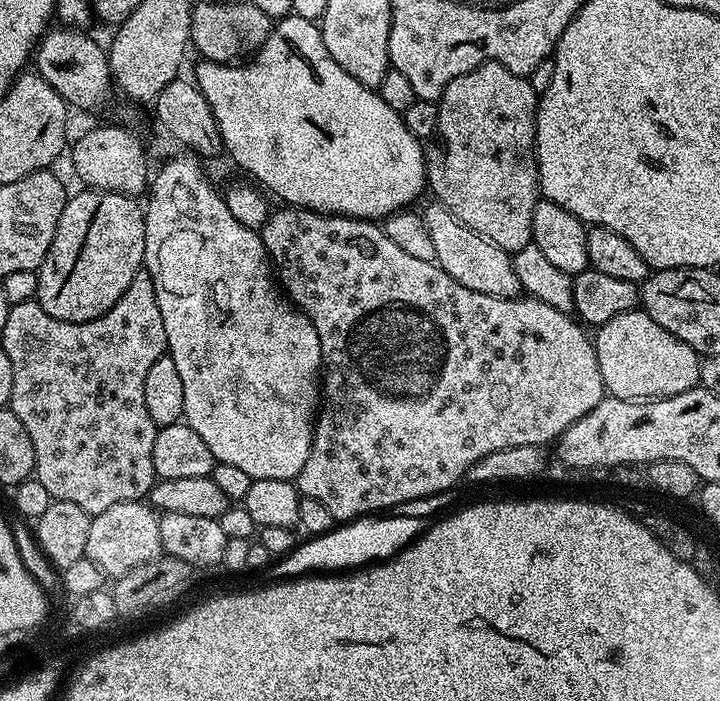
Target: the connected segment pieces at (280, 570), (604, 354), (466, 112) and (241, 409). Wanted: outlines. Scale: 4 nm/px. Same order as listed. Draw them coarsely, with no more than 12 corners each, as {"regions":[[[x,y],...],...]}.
{"regions":[[[369,514],[297,543],[276,578],[359,570],[425,531],[420,516]],[[643,310],[594,332],[609,397],[699,385],[701,357]],[[488,60],[440,96],[426,184],[514,254],[538,199],[531,79]],[[195,155],[144,268],[213,461],[295,481],[318,330]]]}

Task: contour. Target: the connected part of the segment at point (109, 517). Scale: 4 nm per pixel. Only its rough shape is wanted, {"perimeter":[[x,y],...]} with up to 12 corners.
{"perimeter":[[144,500],[92,517],[86,559],[108,578],[162,555]]}

